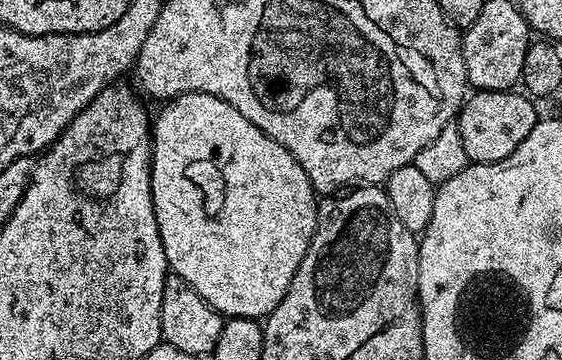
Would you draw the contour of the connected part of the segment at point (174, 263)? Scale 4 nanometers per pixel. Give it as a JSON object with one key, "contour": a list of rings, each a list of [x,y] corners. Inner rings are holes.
{"contour":[[[187,93],[178,99],[168,100],[165,107],[151,123],[151,197],[155,209],[155,221],[159,225],[159,237],[163,241],[163,253],[169,262],[169,270],[174,275],[183,277],[207,305],[211,305],[222,317],[234,319],[247,317],[248,319],[264,320],[283,301],[307,249],[311,245],[313,230],[317,224],[318,196],[315,194],[307,173],[291,157],[291,153],[283,145],[279,145],[270,135],[263,133],[239,109],[227,105],[219,97],[211,97],[207,93]]]}

